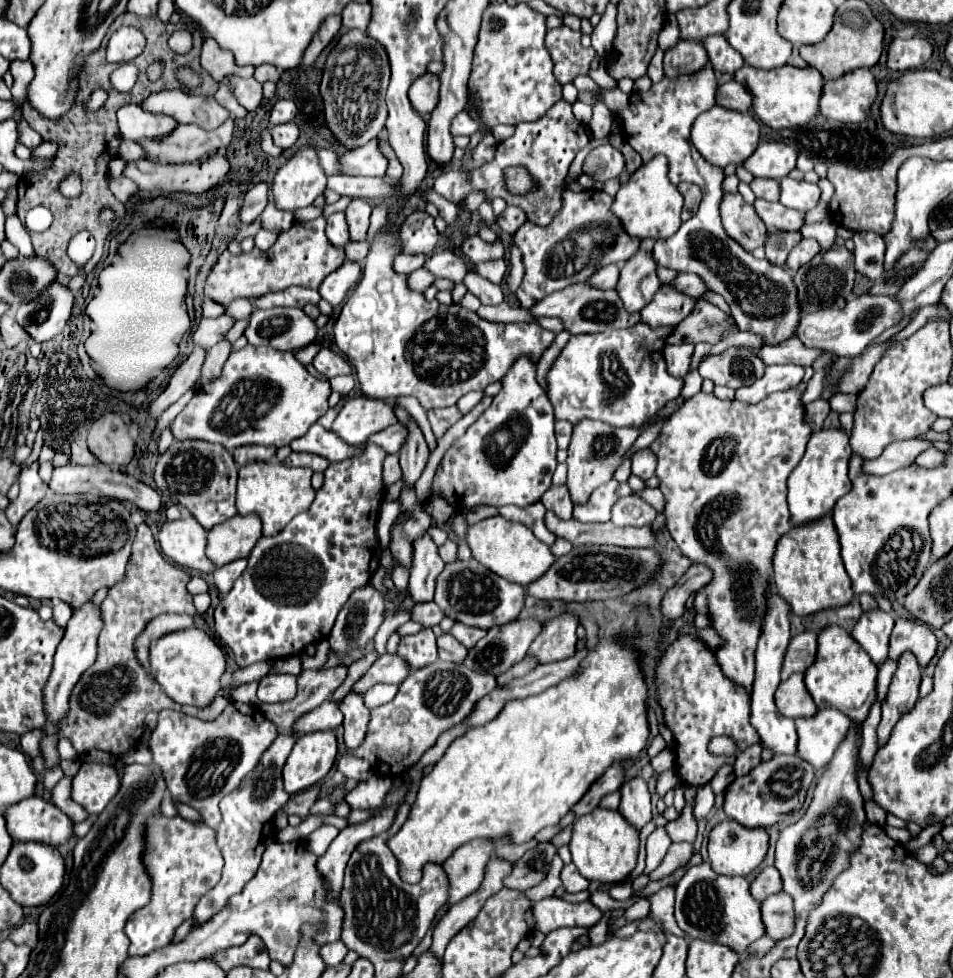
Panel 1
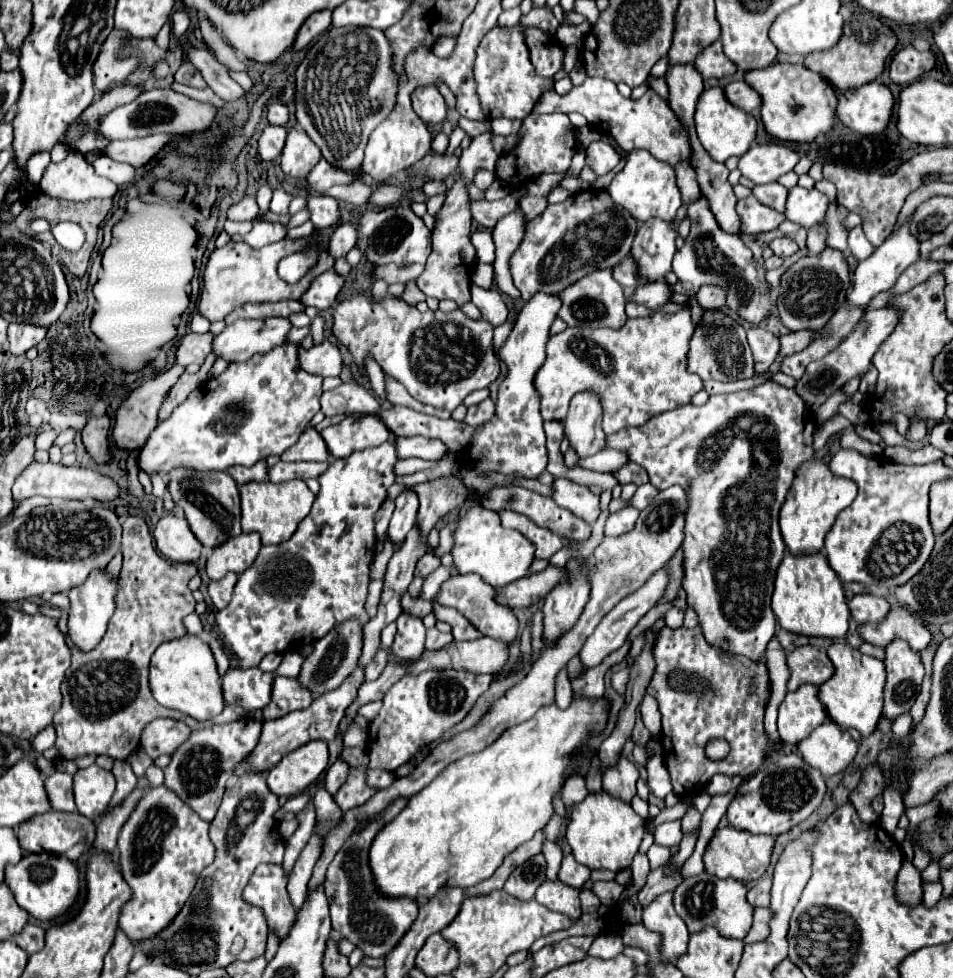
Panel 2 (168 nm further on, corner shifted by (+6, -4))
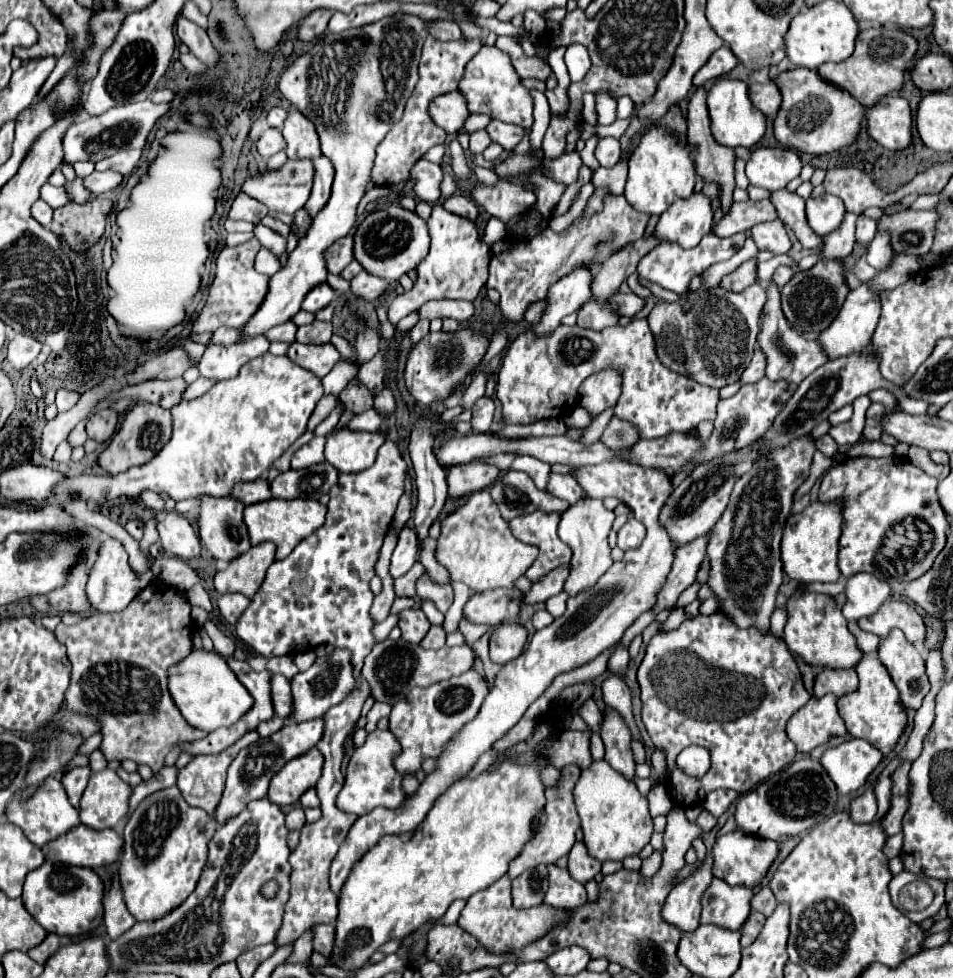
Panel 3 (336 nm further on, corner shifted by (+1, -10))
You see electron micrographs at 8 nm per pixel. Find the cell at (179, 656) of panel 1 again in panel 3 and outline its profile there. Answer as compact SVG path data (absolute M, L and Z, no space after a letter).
M205 649L191 651L179 665L169 669L169 693L185 721L205 733L237 723L237 719L253 705L251 695L237 681L227 661L219 653Z

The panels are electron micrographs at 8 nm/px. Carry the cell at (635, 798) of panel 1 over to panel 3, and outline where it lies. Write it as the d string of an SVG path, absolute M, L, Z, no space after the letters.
M607 709L603 715L601 737L605 743L605 761L619 771L625 779L635 781L635 761L631 753L631 733L615 709Z

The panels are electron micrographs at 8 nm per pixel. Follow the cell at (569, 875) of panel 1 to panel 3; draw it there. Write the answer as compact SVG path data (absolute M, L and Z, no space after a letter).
M575 843L573 849L569 851L569 867L567 869L575 881L587 883L601 871L601 863L587 855L587 849L583 843Z

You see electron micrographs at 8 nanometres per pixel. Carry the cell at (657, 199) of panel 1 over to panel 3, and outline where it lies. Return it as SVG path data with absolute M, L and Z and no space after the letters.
M659 127L643 135L641 143L629 159L629 175L625 185L625 199L633 209L647 215L661 215L677 197L691 197L695 187L695 165L691 161L691 147L677 145L675 137Z

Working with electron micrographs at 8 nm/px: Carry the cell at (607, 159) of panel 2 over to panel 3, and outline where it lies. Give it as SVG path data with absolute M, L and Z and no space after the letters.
M613 137L599 139L597 149L595 149L595 157L597 157L597 161L599 161L601 167L613 167L619 161L619 157L621 157L619 141L613 139Z

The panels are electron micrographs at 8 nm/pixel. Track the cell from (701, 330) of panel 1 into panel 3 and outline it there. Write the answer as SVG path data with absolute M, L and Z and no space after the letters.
M757 259L745 261L737 271L733 271L733 273L729 273L729 275L723 277L721 287L723 289L729 289L733 293L747 289L749 285L755 283L755 267L757 267Z

